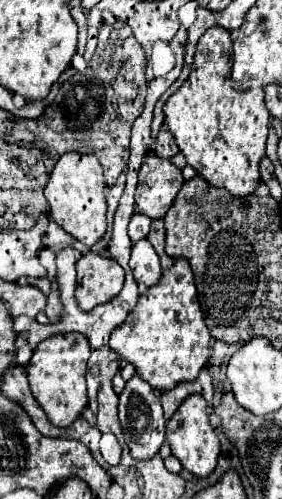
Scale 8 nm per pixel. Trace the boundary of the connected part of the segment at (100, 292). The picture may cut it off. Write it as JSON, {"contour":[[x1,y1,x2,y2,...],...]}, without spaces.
{"contour":[[87,252,77,260,77,288,75,300,81,310,89,312,99,304,109,302,123,288,123,268,101,254]]}

